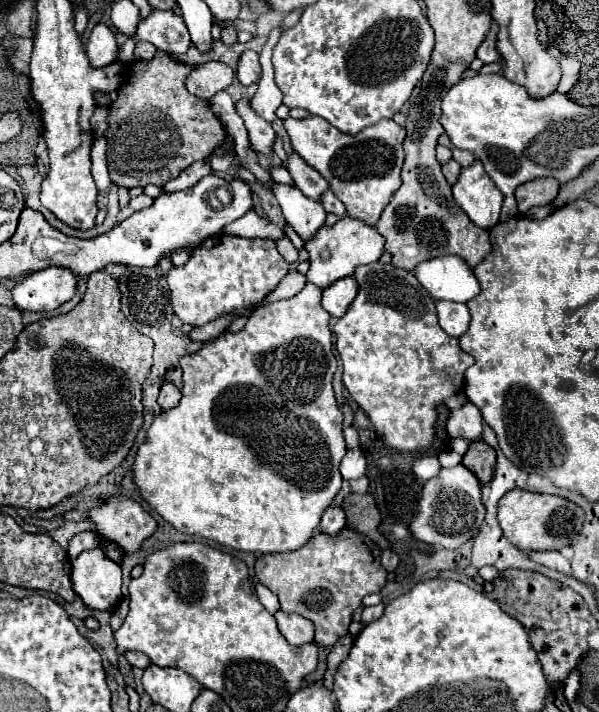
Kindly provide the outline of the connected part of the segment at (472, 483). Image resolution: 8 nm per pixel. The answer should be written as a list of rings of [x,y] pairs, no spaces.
[[[457,464],[453,468],[441,468],[441,472],[435,478],[425,482],[409,530],[417,540],[425,544],[455,550],[479,532],[483,520],[485,520],[485,506],[481,502],[479,478],[463,464]]]

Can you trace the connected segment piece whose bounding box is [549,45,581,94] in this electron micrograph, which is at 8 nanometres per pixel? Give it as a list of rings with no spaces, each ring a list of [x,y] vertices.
[[[553,45],[549,47],[549,51],[550,53],[555,54],[555,56],[558,56],[557,60],[562,71],[557,91],[561,94],[568,94],[579,79],[581,63],[578,60],[571,58],[569,55],[557,50]]]

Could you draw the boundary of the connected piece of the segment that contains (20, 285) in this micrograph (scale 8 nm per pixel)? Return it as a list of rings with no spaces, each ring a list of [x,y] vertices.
[[[45,268],[17,282],[11,292],[21,312],[51,312],[75,296],[77,278],[67,268]]]

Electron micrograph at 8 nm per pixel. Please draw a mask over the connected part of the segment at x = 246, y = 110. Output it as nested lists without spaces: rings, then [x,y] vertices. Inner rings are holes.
[[[249,98],[237,100],[235,110],[241,114],[241,118],[245,122],[245,128],[249,132],[249,142],[253,144],[253,150],[261,152],[261,154],[271,154],[273,152],[271,146],[273,146],[273,140],[275,140],[275,130],[271,128],[271,124],[251,108]]]

